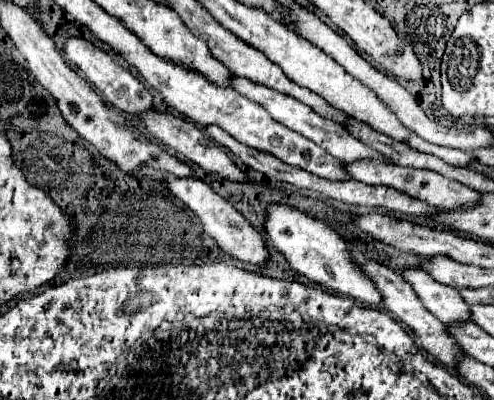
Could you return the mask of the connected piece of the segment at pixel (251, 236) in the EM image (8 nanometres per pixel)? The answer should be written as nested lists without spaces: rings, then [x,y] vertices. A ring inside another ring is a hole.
[[[167,175],[165,187],[177,199],[181,199],[201,219],[203,229],[217,241],[217,245],[225,253],[229,253],[231,257],[235,257],[239,261],[247,261],[247,263],[253,263],[253,265],[265,265],[265,263],[269,263],[271,253],[269,253],[269,247],[263,241],[261,233],[255,231],[251,227],[251,223],[229,201],[225,201],[221,195],[217,195],[205,181],[201,181],[201,179],[177,179],[173,175]]]

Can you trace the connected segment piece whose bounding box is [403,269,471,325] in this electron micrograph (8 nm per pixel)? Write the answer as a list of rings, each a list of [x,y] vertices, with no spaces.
[[[403,269],[405,279],[413,283],[413,289],[417,291],[421,303],[443,323],[469,323],[471,321],[471,309],[461,299],[461,295],[453,287],[445,287],[443,283],[437,283],[427,271],[423,269]]]

